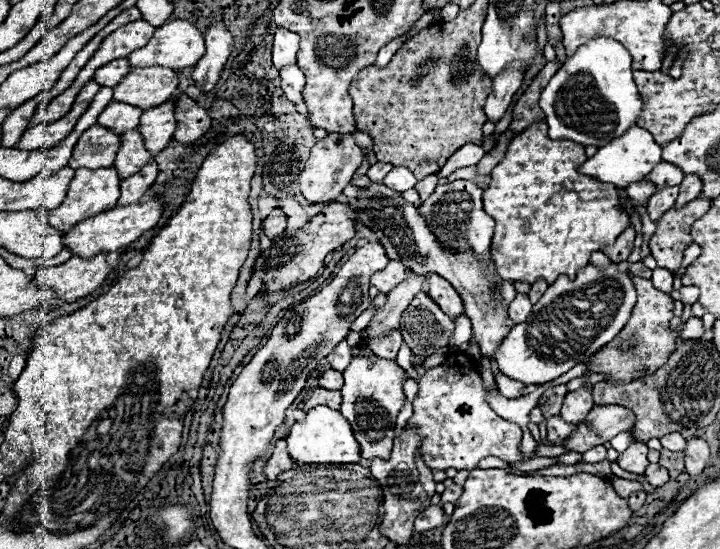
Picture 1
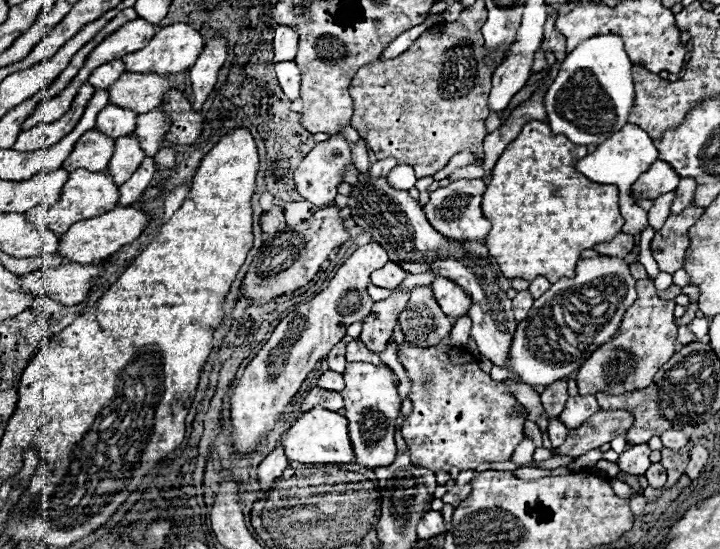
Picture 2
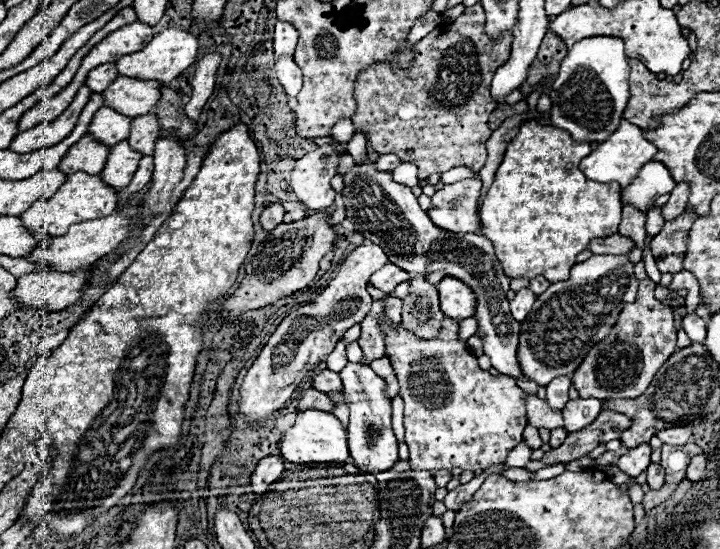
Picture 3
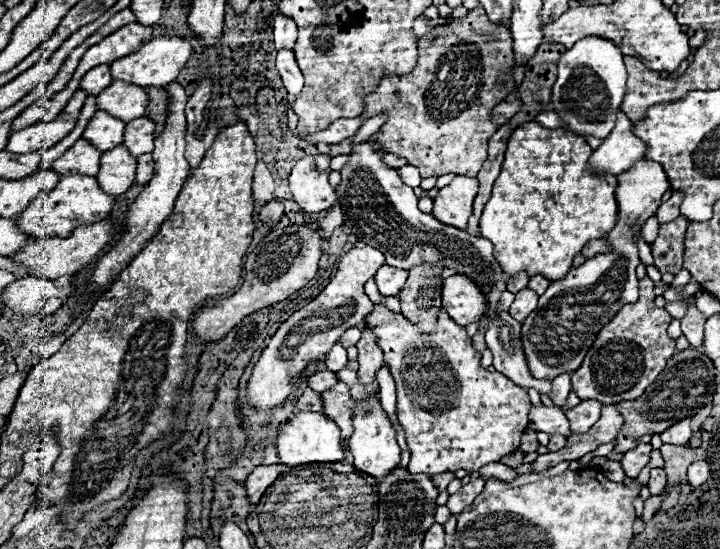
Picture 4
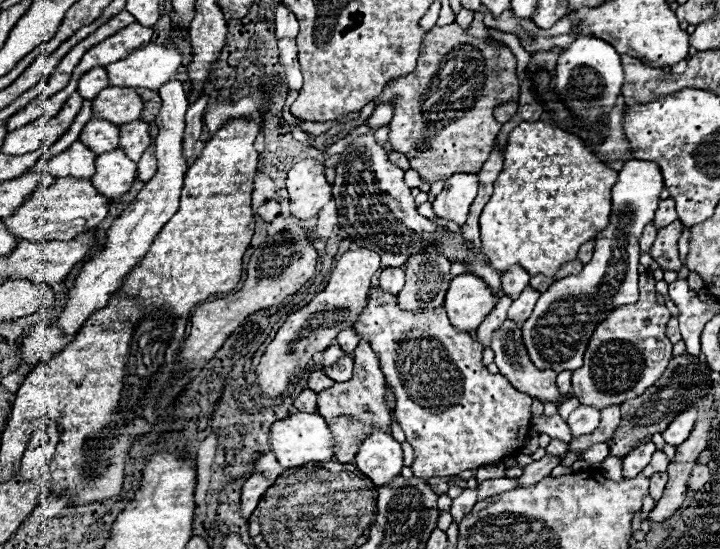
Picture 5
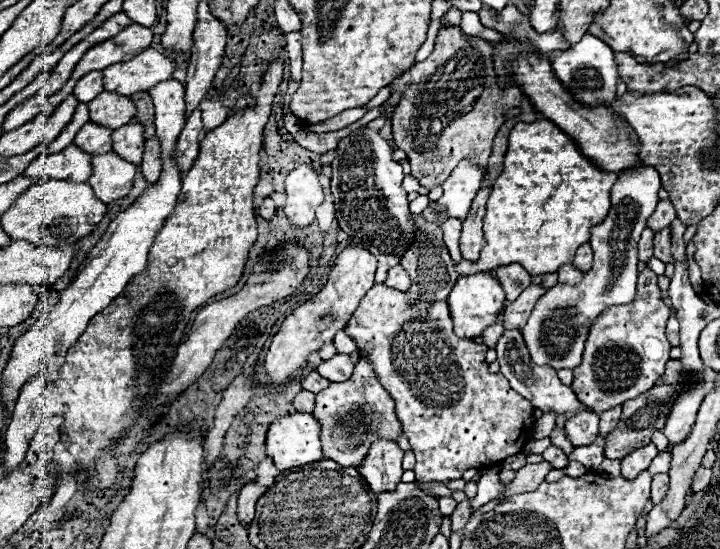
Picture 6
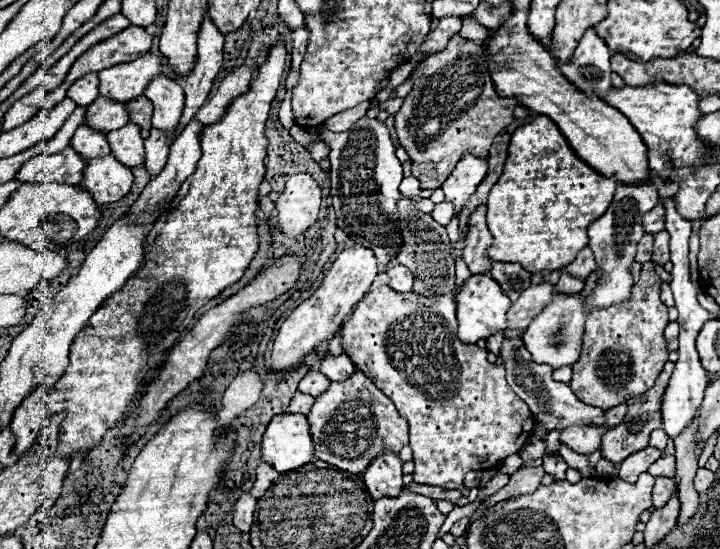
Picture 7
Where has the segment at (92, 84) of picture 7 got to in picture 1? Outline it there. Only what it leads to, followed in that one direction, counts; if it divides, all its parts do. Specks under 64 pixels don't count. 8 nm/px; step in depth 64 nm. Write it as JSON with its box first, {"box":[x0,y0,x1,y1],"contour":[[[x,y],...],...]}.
{"box":[94,58,132,86],"contour":[[[120,58],[120,60],[112,60],[108,62],[106,66],[98,68],[96,70],[96,76],[94,76],[94,82],[98,82],[100,86],[116,86],[128,72],[132,70],[132,66],[128,64],[126,58]]]}

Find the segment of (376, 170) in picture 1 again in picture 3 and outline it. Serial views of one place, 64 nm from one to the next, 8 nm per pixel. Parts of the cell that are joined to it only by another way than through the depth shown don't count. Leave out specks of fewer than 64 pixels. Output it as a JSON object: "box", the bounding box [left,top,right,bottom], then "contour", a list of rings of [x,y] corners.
{"box":[376,156,400,172],"contour":[[[380,156],[378,162],[376,162],[376,170],[392,172],[398,164],[400,164],[400,158],[398,158],[398,156]]]}

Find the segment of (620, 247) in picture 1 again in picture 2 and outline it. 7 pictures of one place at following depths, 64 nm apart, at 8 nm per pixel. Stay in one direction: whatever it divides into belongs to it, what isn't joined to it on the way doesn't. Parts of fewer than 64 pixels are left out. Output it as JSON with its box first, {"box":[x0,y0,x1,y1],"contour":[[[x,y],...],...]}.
{"box":[594,232,634,258],"contour":[[[620,232],[614,240],[610,242],[602,242],[602,244],[596,244],[594,250],[598,254],[604,254],[604,256],[612,256],[612,258],[626,258],[630,252],[632,252],[632,246],[634,246],[634,238]]]}

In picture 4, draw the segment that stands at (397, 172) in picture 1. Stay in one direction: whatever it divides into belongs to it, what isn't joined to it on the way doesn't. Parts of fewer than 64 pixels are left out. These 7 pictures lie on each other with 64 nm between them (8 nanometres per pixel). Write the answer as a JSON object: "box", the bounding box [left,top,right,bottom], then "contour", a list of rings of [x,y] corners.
{"box":[398,164,422,188],"contour":[[[406,164],[406,166],[402,166],[402,168],[398,170],[398,174],[400,174],[400,178],[402,178],[402,182],[404,182],[406,186],[410,186],[410,188],[420,186],[420,180],[422,180],[422,178],[420,178],[420,174],[418,174],[418,168]]]}

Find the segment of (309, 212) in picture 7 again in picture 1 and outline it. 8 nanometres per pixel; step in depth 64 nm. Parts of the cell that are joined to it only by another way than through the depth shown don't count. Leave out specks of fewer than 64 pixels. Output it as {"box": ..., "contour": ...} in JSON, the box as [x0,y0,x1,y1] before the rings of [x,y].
{"box":[298,132,364,204],"contour":[[[330,132],[326,138],[318,140],[316,146],[310,150],[310,158],[306,160],[304,170],[300,174],[300,180],[298,180],[304,198],[310,200],[312,204],[334,202],[342,194],[342,190],[350,184],[350,178],[354,176],[354,172],[362,164],[362,158],[364,158],[362,148],[356,144],[352,134]]]}

